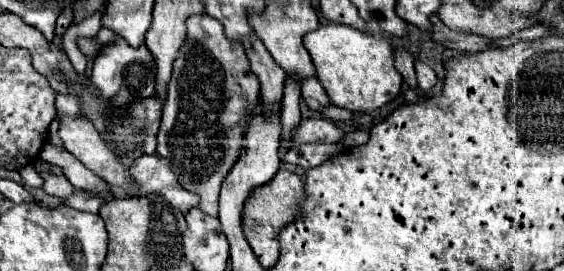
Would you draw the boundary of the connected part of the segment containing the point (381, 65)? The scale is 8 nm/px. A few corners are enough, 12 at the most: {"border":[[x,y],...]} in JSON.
{"border":[[324,24],[304,36],[334,106],[370,112],[402,76],[382,32]]}

